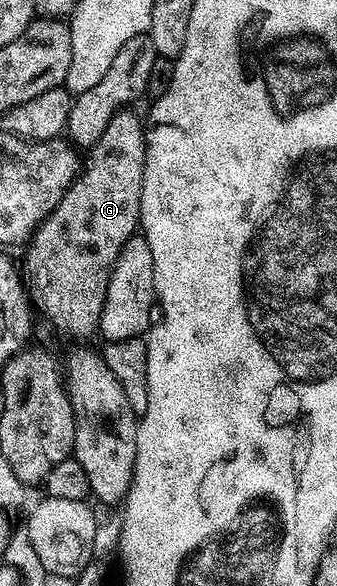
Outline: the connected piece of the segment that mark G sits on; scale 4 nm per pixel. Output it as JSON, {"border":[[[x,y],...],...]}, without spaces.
{"border":[[[125,108],[120,111],[119,114],[114,115],[114,117],[110,120],[110,124],[106,128],[106,132],[102,132],[102,136],[98,139],[98,141],[91,146],[91,148],[87,151],[86,154],[86,161],[83,163],[82,169],[79,174],[76,175],[76,179],[71,182],[70,185],[68,185],[68,190],[64,195],[62,196],[62,200],[58,203],[58,205],[54,208],[54,212],[50,212],[50,216],[47,218],[47,220],[42,223],[42,225],[39,226],[38,229],[36,229],[36,233],[32,235],[30,239],[30,245],[27,247],[28,250],[28,255],[25,256],[24,258],[24,266],[22,262],[22,270],[23,273],[26,275],[26,286],[27,289],[30,291],[30,298],[31,301],[34,303],[35,309],[37,311],[40,310],[44,314],[48,314],[48,318],[50,321],[58,324],[60,327],[70,330],[74,334],[88,334],[91,332],[91,330],[95,331],[97,327],[100,325],[100,312],[102,310],[102,304],[104,303],[104,296],[106,292],[106,288],[108,286],[108,274],[112,270],[112,266],[114,263],[116,263],[116,256],[118,252],[120,251],[121,247],[124,246],[124,241],[126,239],[133,237],[137,233],[138,227],[140,225],[140,185],[142,184],[142,180],[144,179],[144,131],[146,129],[145,123],[142,121],[140,123],[140,118],[136,114],[131,114],[133,111],[131,109]]]}

